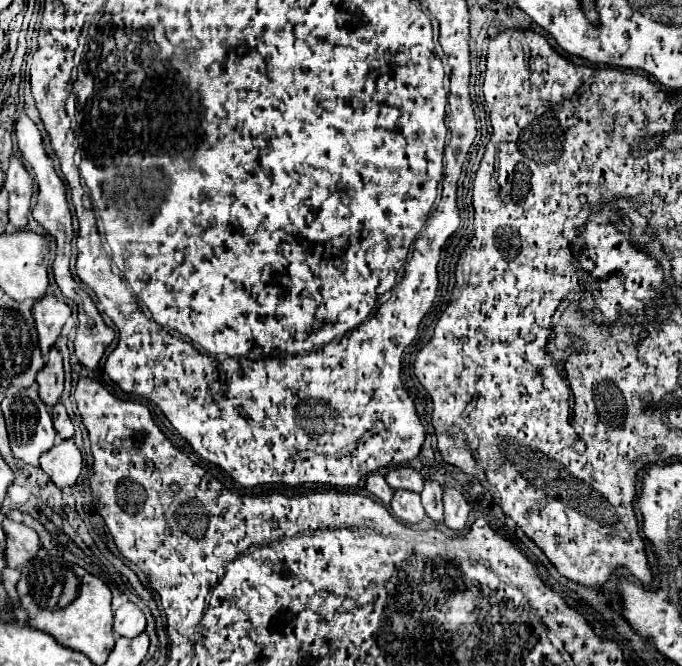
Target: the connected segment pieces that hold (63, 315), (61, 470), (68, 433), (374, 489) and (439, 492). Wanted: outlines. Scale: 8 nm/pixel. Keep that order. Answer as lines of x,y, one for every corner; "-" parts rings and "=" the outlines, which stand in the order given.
47,295
45,301
35,301
33,317
39,333
39,349
43,357
47,357
49,349
57,343
61,327
71,317
71,307
63,301
57,301
55,295
=
61,441
47,453
43,453
41,469
59,489
73,487
83,469
83,459
75,441
=
61,401
53,409
53,427
55,427
55,431
59,433
61,439
71,439
73,437
73,423
69,421
69,415
67,415
=
381,473
369,475
369,479
367,479
367,489
369,489
369,493
375,495
383,505
389,505
391,499
393,499
393,493
395,493
395,491
387,485
387,481
383,479
=
425,481
421,499
427,517
431,517
437,523
443,523
443,487
437,481

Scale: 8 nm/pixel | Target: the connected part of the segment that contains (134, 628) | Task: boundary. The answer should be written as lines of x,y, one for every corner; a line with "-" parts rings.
125,603
115,611
113,631
117,637
137,637
145,631
145,615
133,603

